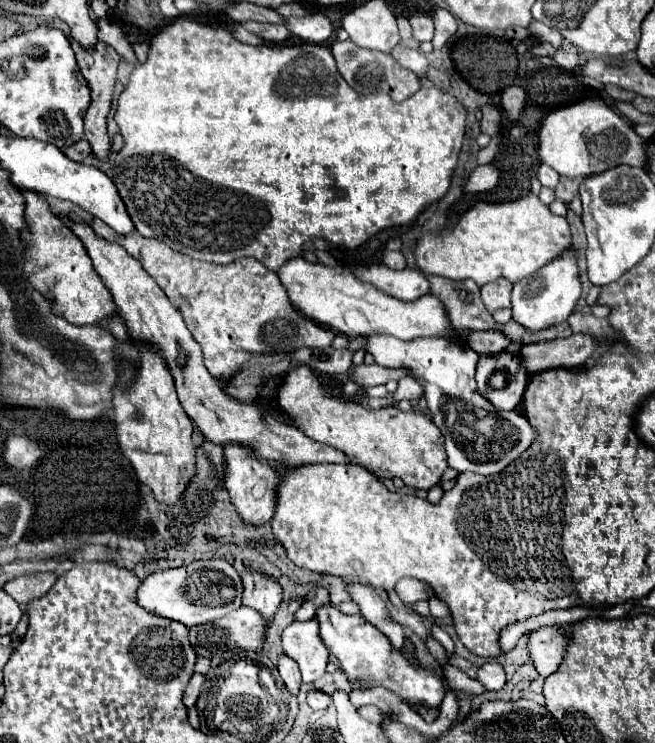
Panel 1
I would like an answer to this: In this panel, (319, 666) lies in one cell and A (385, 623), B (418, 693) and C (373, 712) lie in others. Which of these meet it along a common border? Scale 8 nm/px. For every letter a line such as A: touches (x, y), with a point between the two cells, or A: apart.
A: apart
B: touches (321, 637)
C: apart

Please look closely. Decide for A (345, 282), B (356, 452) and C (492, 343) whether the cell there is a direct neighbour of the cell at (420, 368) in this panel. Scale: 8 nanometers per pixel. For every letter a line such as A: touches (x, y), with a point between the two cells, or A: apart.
A: touches (401, 338)
B: touches (443, 438)
C: touches (472, 349)

